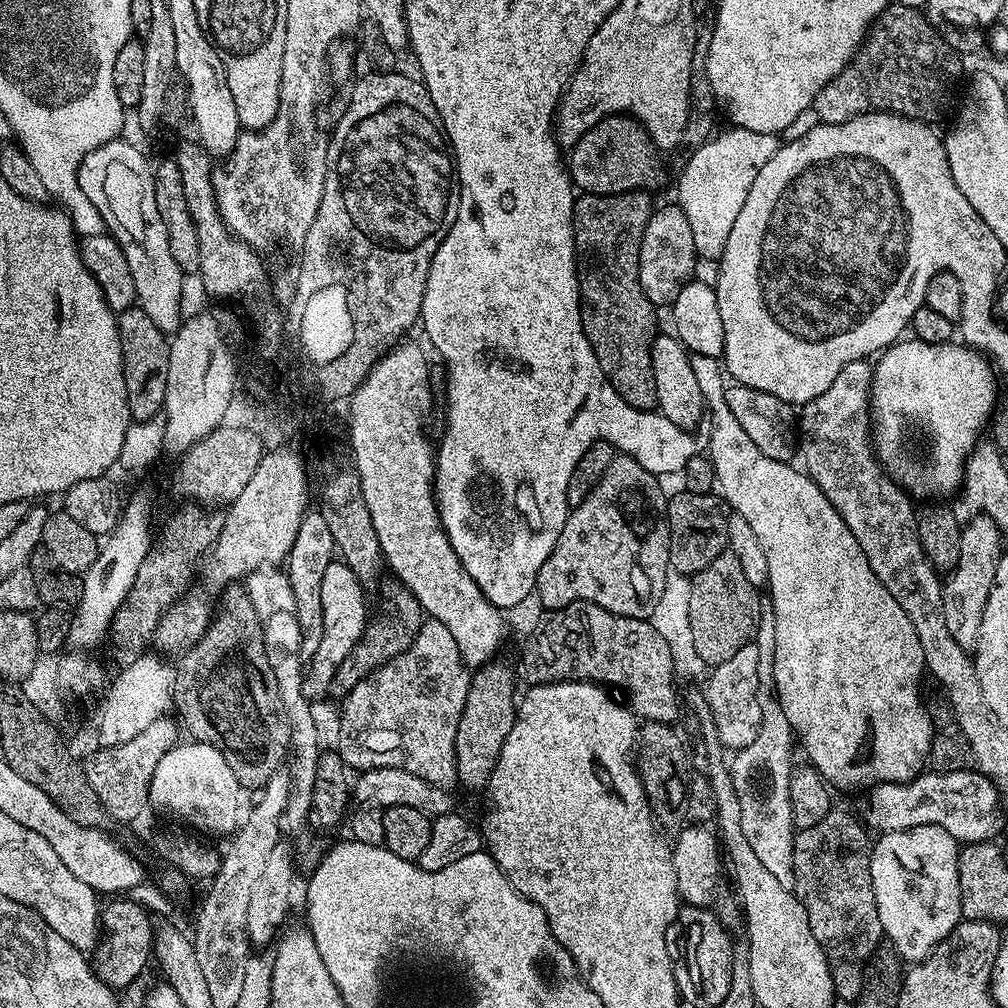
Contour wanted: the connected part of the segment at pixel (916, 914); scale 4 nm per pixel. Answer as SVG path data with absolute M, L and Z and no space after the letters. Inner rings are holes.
M914 826L910 830L885 832L872 844L870 882L874 886L874 902L882 922L887 943L904 962L924 960L961 922L958 890L958 858L961 845L942 826Z

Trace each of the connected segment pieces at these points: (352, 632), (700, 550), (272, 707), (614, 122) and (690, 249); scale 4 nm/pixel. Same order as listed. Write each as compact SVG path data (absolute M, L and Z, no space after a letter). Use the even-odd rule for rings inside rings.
M333 562L326 566L326 574L322 574L322 642L318 642L318 650L310 653L306 664L306 684L316 692L329 691L336 667L354 650L364 633L368 620L364 606L365 589L358 578L343 562Z
M677 491L676 497L668 500L668 525L670 526L670 554L668 562L670 568L682 573L686 577L693 577L714 558L718 558L728 547L728 516L721 497L716 494L694 494L693 492Z
M233 582L219 593L218 599L220 601L215 601L214 615L208 629L193 648L179 657L180 665L175 665L172 704L183 731L185 728L193 741L208 743L220 751L241 789L259 790L274 773L281 771L285 763L288 723L282 710L282 698L278 698L278 684L274 682L270 662L266 662L264 631L258 613L250 602L250 594L239 583Z
M619 114L590 126L566 156L573 185L589 196L617 196L623 192L652 190L660 180L661 153L635 117Z
M672 202L665 208L657 207L652 217L646 222L646 230L642 234L642 246L638 254L638 278L646 298L654 306L670 306L682 294L682 286L686 286L693 279L698 257L694 250L694 234L690 234L690 222L686 222L686 214L681 210L679 203Z

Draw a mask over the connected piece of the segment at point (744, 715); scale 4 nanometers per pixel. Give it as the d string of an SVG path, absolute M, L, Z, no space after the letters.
M755 643L742 646L738 654L715 665L707 673L707 680L708 685L702 688L702 693L718 728L718 738L728 750L750 746L750 742L758 738L758 726L762 722L762 710L758 706L758 650Z

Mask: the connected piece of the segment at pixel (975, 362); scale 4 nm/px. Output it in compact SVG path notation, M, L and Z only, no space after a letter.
M901 338L879 353L872 370L872 443L888 477L909 496L924 500L920 502L936 502L939 496L948 496L961 487L964 463L981 439L980 431L989 427L998 408L995 374L985 357L960 342L931 344Z

